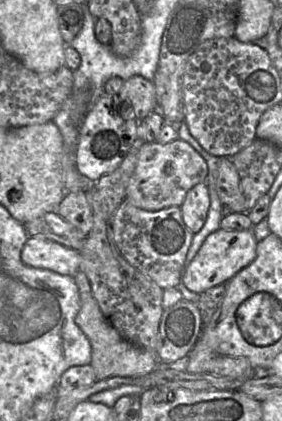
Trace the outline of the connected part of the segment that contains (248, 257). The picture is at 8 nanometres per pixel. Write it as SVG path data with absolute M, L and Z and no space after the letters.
M219 228L206 237L194 259L185 268L181 281L190 291L198 294L216 285L225 284L254 261L257 244L252 229Z

